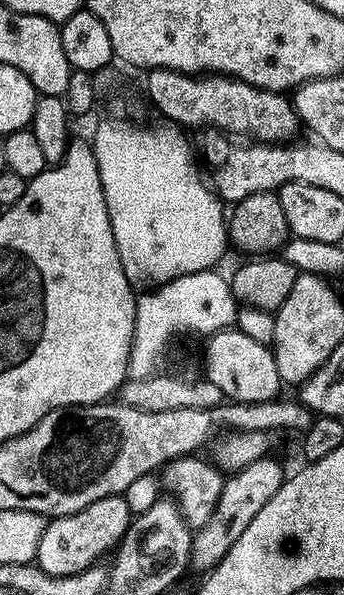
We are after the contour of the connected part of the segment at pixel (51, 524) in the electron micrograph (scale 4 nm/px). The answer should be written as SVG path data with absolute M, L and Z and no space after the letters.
M116 494L82 507L82 511L65 517L53 517L44 526L42 543L38 543L35 564L51 577L69 577L81 573L91 565L97 564L104 553L108 554L119 544L128 529L132 514L123 496Z

